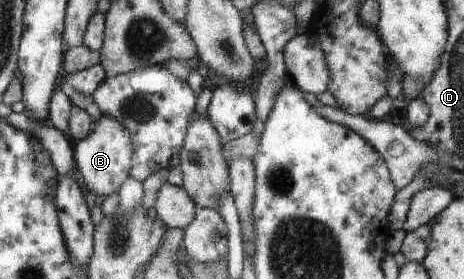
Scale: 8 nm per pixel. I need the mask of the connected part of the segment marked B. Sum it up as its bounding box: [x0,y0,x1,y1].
[72,114,133,202]

